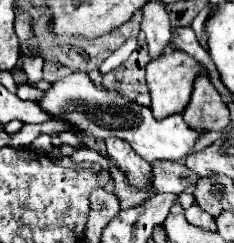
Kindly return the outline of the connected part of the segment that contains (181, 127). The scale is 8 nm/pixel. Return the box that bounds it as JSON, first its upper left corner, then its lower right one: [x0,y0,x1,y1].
[39,74,201,162]

